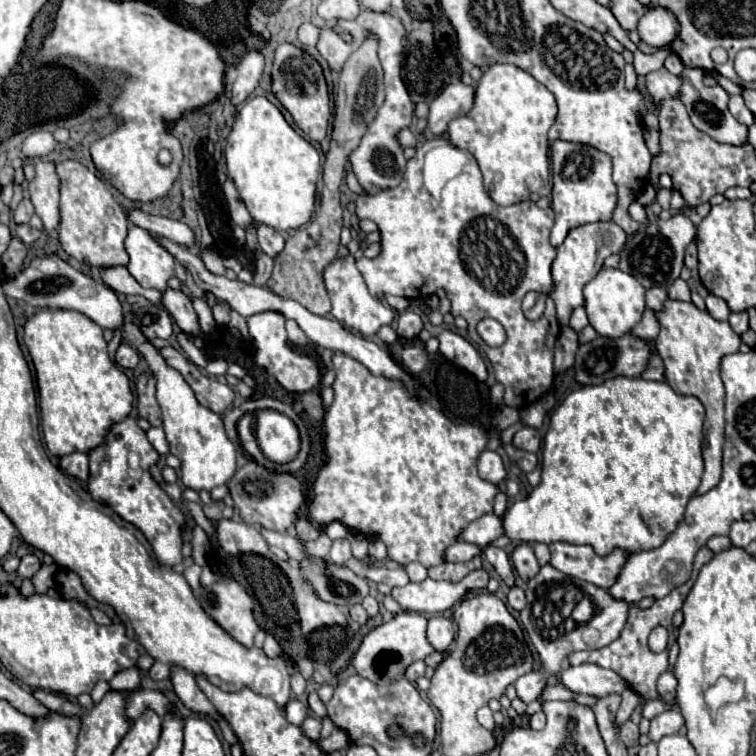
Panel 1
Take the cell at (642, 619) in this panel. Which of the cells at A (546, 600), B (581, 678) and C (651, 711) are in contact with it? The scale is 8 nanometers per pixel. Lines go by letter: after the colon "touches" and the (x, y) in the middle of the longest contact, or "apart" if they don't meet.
A: touches (606, 644)
B: touches (600, 666)
C: touches (651, 699)

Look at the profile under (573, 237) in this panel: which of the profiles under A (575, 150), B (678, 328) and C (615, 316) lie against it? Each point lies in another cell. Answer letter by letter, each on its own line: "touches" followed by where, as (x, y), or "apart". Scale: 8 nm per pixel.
A: touches (594, 222)
B: apart
C: touches (587, 283)

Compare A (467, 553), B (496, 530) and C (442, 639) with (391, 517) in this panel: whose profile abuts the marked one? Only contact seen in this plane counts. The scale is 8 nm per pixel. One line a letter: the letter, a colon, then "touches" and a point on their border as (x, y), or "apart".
A: touches (448, 548)
B: touches (472, 522)
C: apart

